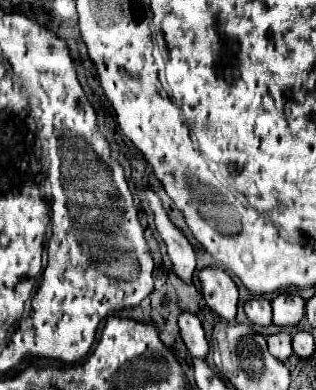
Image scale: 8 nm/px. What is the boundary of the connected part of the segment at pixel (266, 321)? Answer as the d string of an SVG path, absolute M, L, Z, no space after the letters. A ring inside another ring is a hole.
M251 299L245 303L245 313L253 325L271 325L271 303L267 299Z

